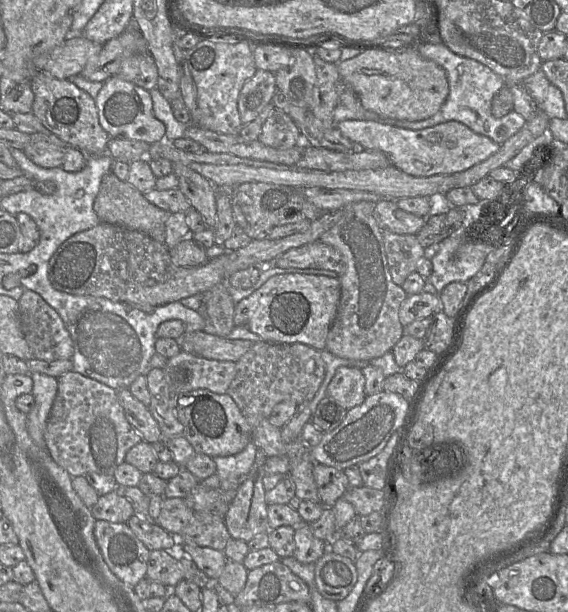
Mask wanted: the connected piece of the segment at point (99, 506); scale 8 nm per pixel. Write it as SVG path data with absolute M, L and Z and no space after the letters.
M116 489L100 496L91 512L96 520L112 523L127 523L135 514L133 503L120 495Z

